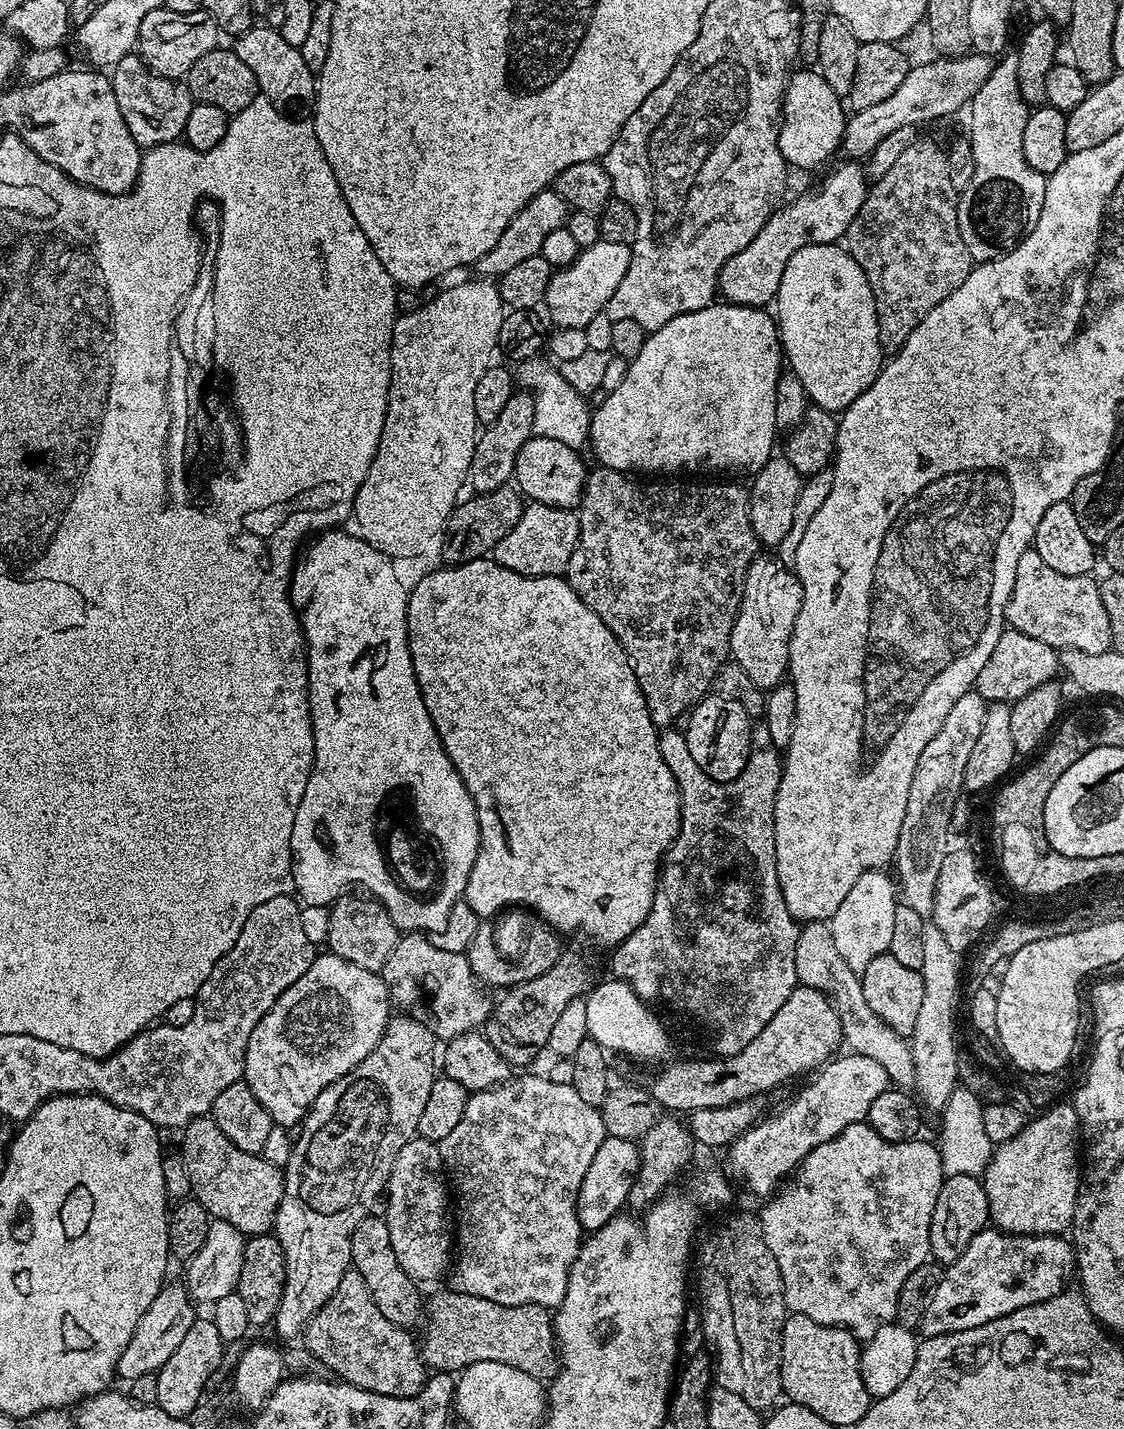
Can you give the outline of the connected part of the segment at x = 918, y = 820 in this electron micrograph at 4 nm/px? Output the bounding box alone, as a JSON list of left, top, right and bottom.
[894,690,987,918]

